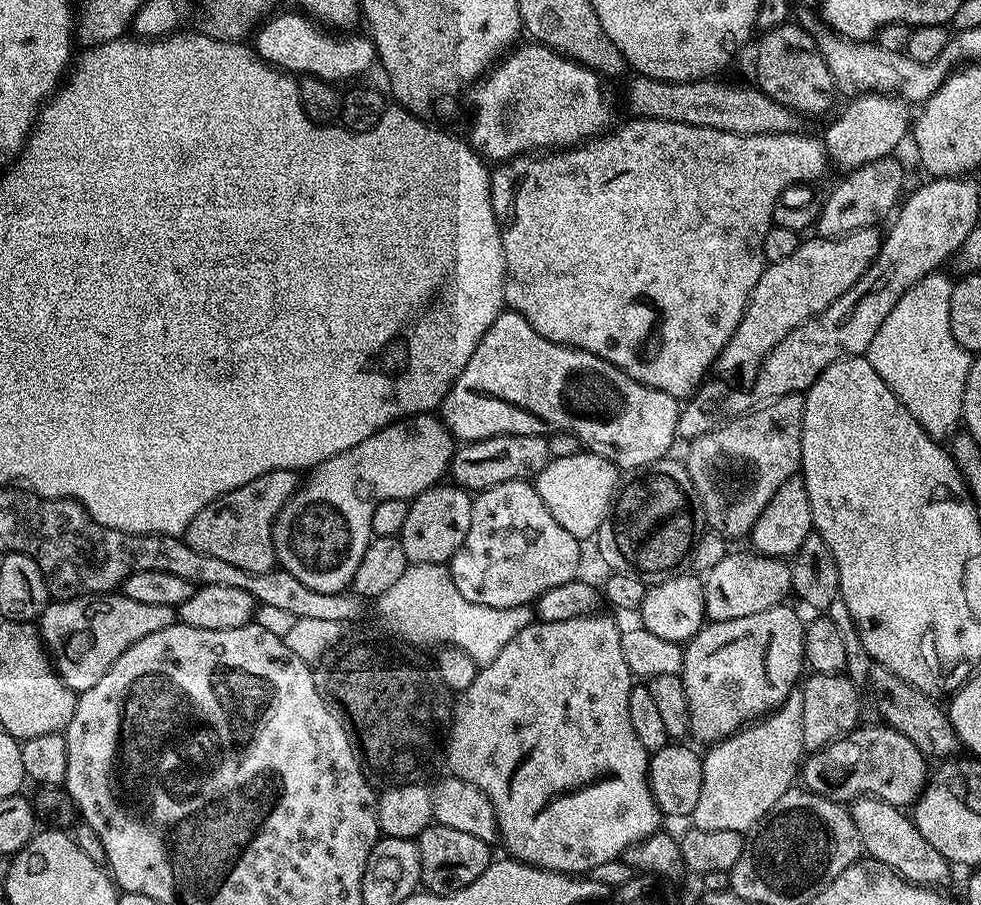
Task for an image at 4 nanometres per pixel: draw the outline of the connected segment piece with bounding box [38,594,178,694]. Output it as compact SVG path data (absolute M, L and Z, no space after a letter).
M97 594L49 603L38 618L38 631L41 641L50 649L56 671L79 694L90 690L134 642L146 638L146 634L154 634L154 630L166 630L177 620L177 609L170 606L136 602L123 594Z

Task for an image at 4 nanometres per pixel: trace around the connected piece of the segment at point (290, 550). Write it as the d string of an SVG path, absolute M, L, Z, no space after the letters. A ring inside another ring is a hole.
M421 414L398 420L394 424L388 424L370 438L366 438L366 442L358 442L358 446L354 446L350 450L342 450L342 454L334 454L330 458L326 458L305 475L308 476L305 480L303 477L302 483L296 488L292 496L281 505L280 512L277 513L276 520L272 523L272 546L276 551L276 564L283 571L294 574L294 578L298 578L298 582L302 582L302 586L306 586L310 590L318 590L322 594L330 594L331 592L343 593L351 585L354 574L362 562L362 554L366 554L366 546L374 539L372 523L374 522L374 510L378 510L378 502L390 502L390 498L402 498L411 502L416 497L422 495L427 488L437 487L442 480L440 475L443 472L445 475L446 467L451 463L453 451L453 437L443 423L435 415Z

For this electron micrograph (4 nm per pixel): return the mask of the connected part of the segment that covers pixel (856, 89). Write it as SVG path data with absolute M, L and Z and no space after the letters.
M812 12L805 14L802 27L814 38L832 75L833 85L844 92L852 92L853 97L865 94L899 94L905 101L923 102L929 100L943 86L953 71L948 56L943 56L942 53L933 60L918 61L904 52L886 50L881 44L875 42L849 39L825 23L823 19L816 20Z

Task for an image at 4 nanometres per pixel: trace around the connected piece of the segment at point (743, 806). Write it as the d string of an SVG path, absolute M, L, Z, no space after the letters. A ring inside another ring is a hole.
M793 694L788 697L786 703L769 719L761 728L756 728L753 732L749 730L741 731L739 734L707 749L703 757L704 777L702 778L702 794L698 794L698 806L694 806L690 817L691 827L698 830L734 830L744 834L749 828L753 828L786 794L788 788L793 787L795 778L798 776L798 769L802 764L802 757L806 749L802 738L802 702L799 695Z

